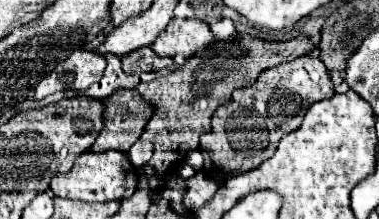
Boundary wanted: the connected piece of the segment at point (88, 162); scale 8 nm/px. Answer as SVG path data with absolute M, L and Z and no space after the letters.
M85 151L73 165L71 171L63 173L63 175L55 175L51 185L51 191L57 197L63 199L79 199L79 201L89 201L89 203L103 203L103 201L121 201L121 197L133 193L133 189L127 189L123 185L123 177L125 173L133 173L135 175L135 167L129 163L127 153L121 151Z

